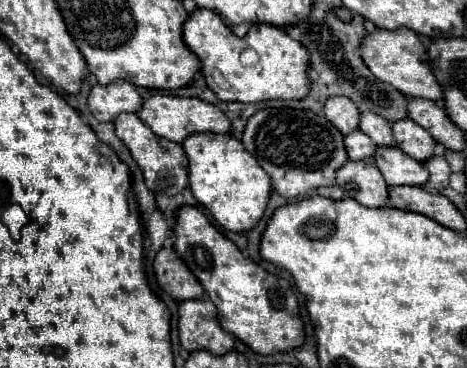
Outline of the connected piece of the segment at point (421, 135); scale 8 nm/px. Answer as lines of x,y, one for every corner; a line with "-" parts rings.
398,120
392,122
394,132
394,146
398,146
402,152
412,156
418,162
428,160
434,154
434,138
414,120

